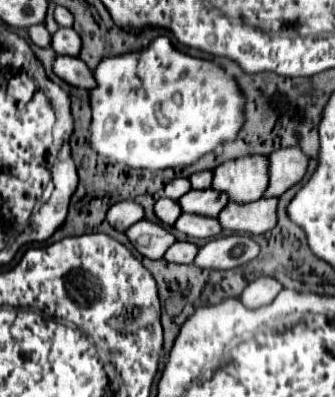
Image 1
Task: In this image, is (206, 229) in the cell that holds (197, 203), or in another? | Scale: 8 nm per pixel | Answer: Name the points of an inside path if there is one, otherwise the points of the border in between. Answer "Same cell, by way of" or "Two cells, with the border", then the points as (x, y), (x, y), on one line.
Two cells, with the border (182, 212), (203, 217), (217, 218)

